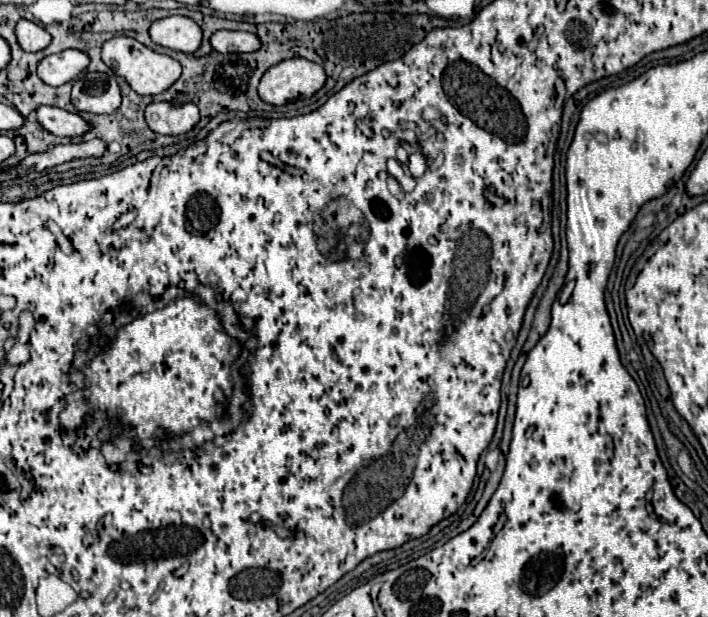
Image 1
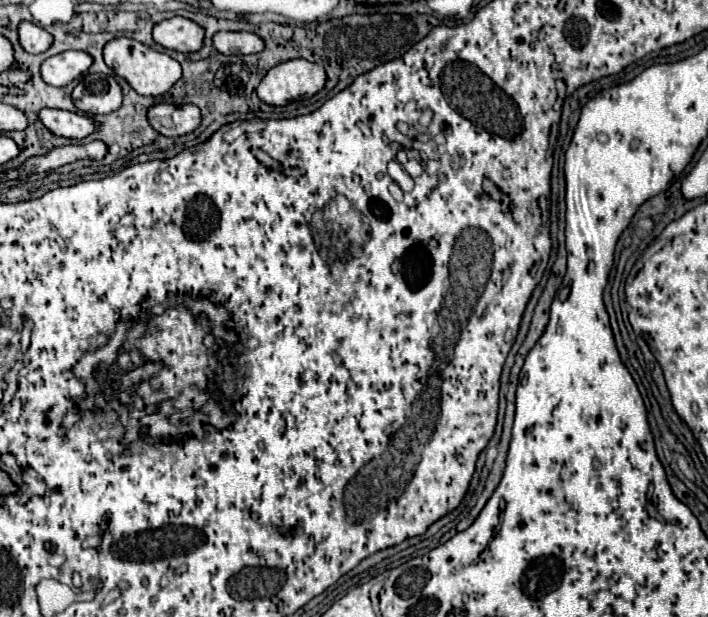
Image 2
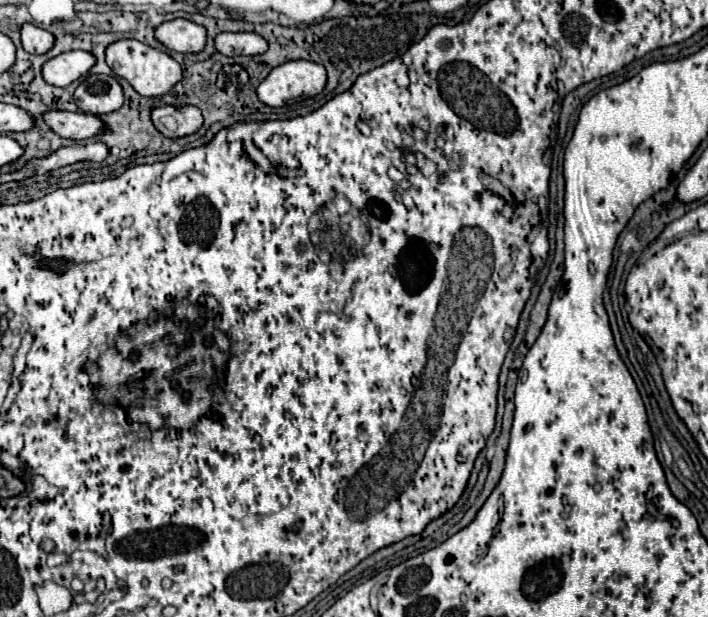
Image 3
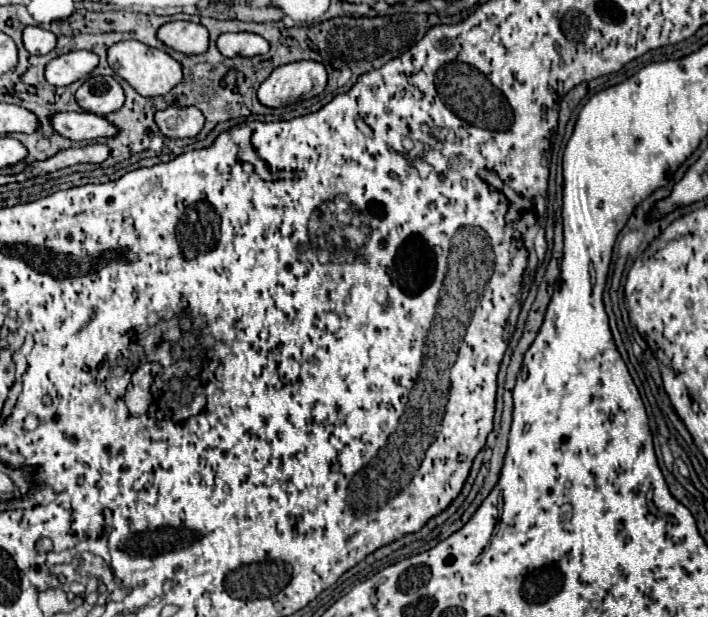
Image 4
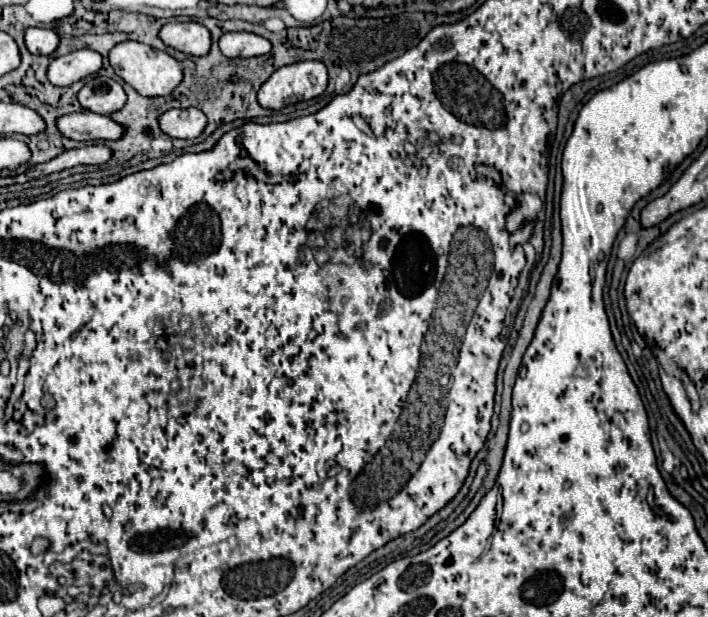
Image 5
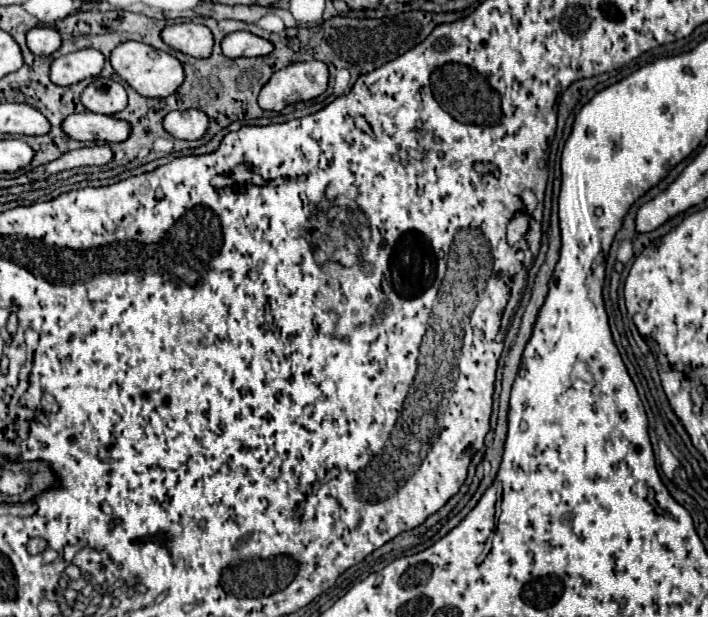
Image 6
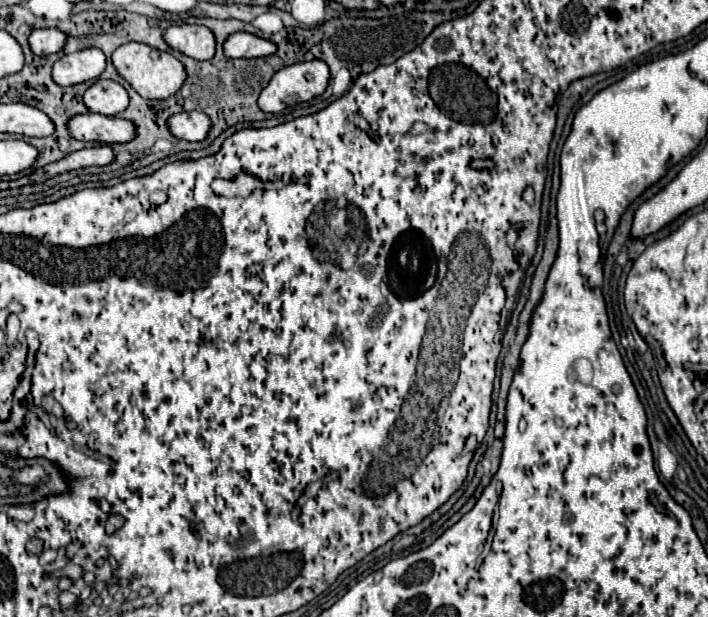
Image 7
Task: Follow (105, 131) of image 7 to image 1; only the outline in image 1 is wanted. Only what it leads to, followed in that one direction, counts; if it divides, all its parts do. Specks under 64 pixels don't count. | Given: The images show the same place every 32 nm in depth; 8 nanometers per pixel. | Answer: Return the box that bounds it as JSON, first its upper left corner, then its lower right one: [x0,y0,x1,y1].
[38,106,92,138]

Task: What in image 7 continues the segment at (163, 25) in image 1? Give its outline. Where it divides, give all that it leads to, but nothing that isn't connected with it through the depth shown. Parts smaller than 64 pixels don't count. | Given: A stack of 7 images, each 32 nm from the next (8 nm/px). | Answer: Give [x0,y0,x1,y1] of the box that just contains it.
[164,24,216,60]

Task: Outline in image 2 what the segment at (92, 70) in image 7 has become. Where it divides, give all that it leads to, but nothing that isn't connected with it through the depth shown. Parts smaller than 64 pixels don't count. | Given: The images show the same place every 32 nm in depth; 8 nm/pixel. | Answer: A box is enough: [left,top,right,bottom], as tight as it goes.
[40,50,92,86]

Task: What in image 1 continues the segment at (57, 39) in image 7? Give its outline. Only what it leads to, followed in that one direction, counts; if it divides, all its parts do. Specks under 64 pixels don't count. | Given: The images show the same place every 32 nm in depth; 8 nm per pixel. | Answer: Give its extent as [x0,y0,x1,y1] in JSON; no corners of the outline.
[16,20,52,52]

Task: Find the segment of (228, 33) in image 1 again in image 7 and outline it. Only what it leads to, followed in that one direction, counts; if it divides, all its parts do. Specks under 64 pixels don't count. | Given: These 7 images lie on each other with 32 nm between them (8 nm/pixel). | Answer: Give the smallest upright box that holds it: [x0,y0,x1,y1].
[224,32,276,58]

